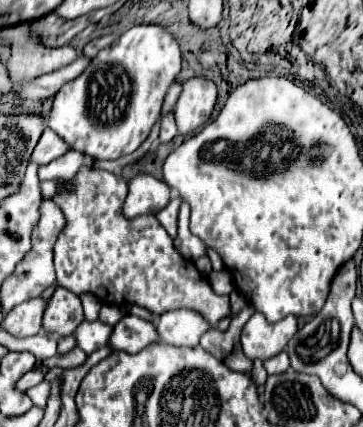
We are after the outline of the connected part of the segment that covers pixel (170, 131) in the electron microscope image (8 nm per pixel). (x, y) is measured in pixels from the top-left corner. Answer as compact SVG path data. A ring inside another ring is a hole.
M166 115L162 119L162 127L160 127L160 141L162 143L168 143L176 135L178 135L178 129L176 129L176 123L174 123L174 115Z

